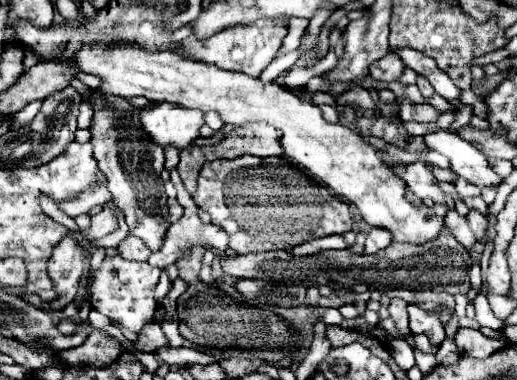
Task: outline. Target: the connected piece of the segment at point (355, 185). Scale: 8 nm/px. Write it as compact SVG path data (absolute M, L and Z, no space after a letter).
M113 44L83 48L73 64L83 72L102 80L103 93L113 96L145 96L149 102L173 102L183 108L199 108L201 112L215 110L225 124L267 122L283 130L281 146L293 165L307 171L312 179L341 194L355 204L363 220L373 228L391 232L393 242L425 244L437 238L445 228L445 206L435 206L435 214L421 214L405 196L407 184L377 156L377 150L361 140L351 128L331 124L321 116L319 106L299 98L289 88L277 82L263 82L241 72L221 70L215 64L185 60L171 50L147 52L139 46Z

